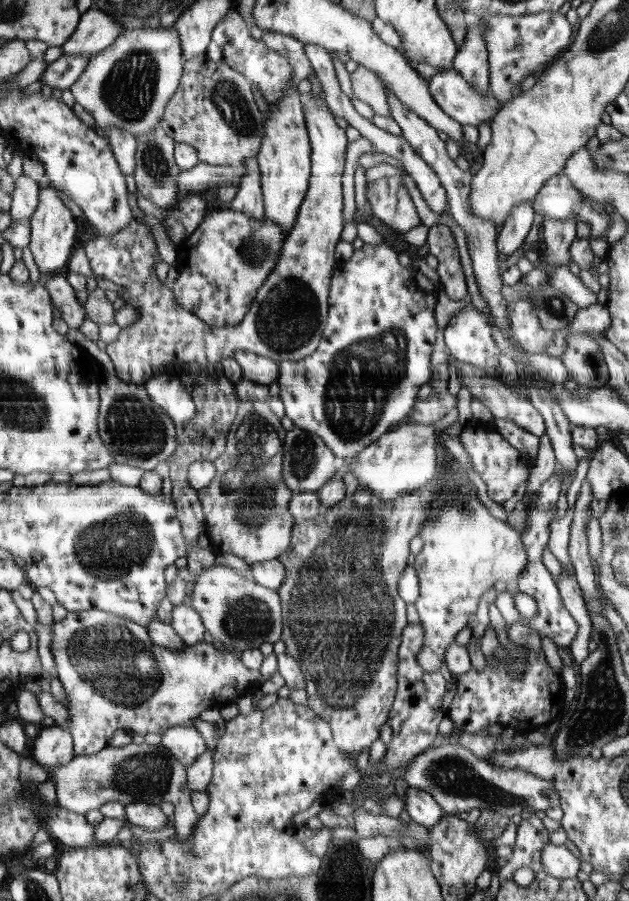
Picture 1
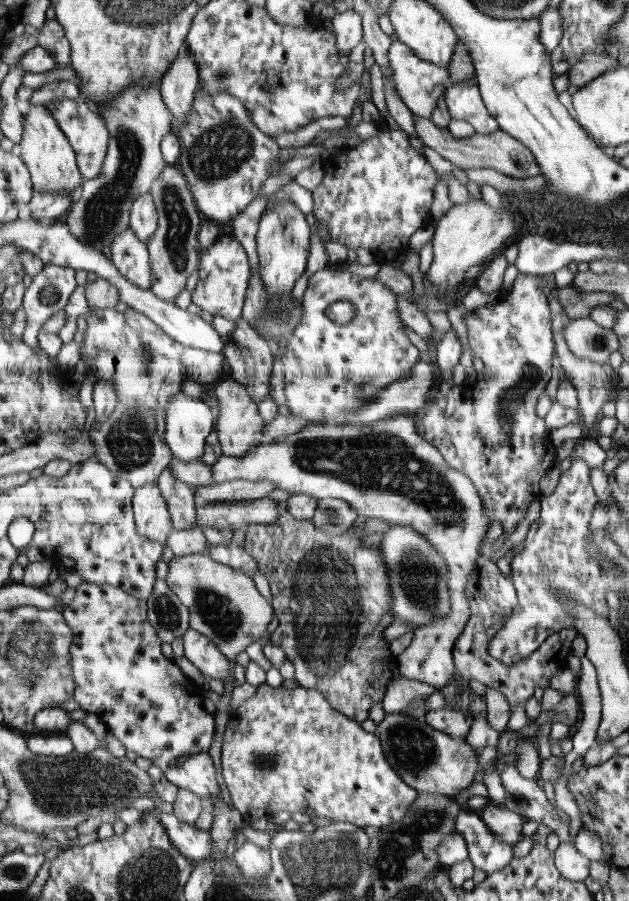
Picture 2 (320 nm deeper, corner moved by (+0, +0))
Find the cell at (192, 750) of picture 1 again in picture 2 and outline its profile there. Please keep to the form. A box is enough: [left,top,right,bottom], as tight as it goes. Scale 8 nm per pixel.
[165,753,221,800]

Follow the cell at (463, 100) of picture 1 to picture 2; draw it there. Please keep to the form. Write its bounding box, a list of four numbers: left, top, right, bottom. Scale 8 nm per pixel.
[388,38,452,118]

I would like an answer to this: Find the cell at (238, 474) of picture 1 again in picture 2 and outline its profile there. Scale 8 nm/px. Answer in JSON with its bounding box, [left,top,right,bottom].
[211,368,266,457]

